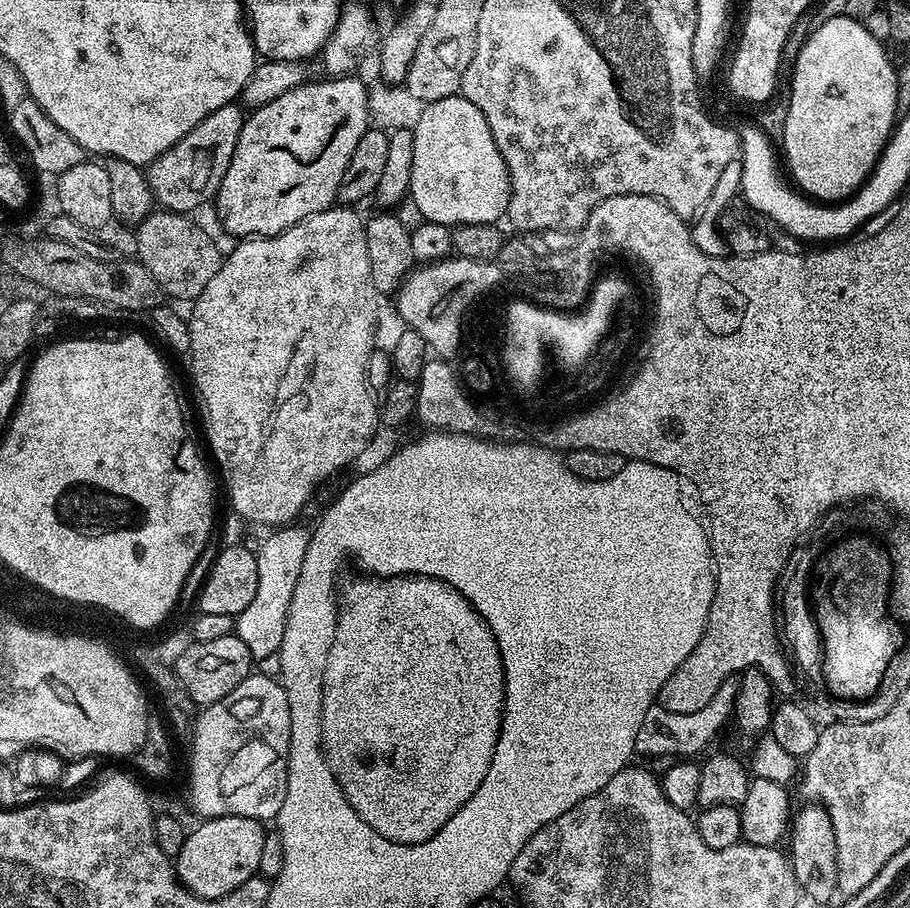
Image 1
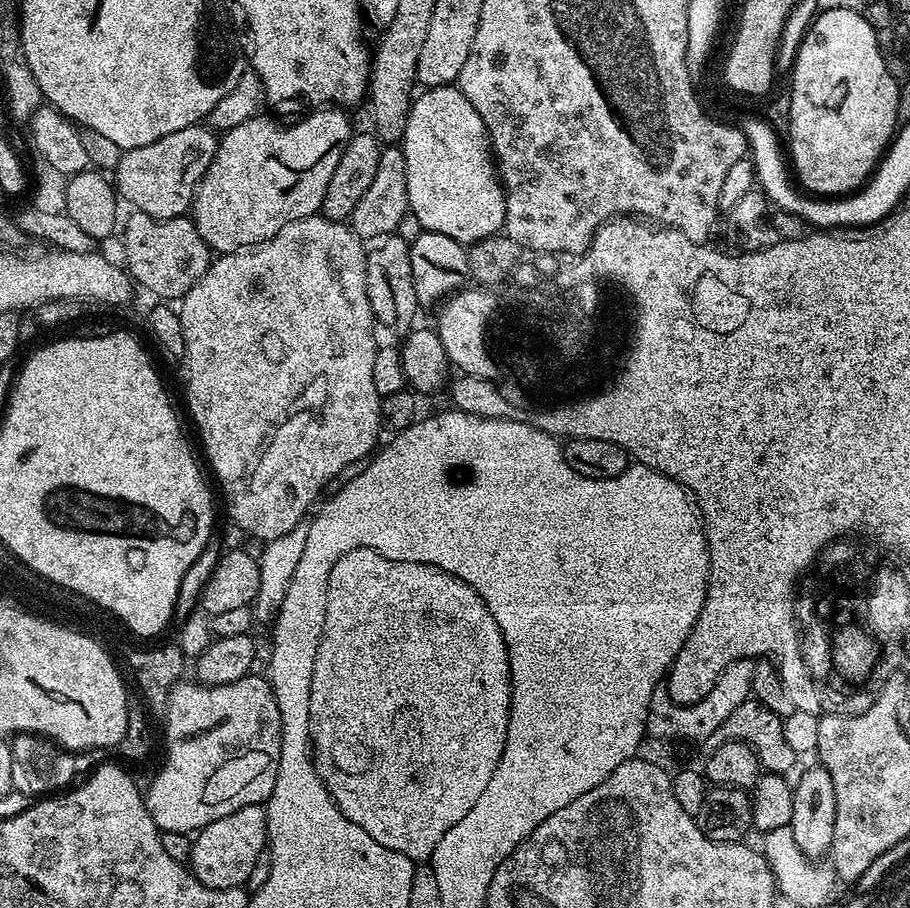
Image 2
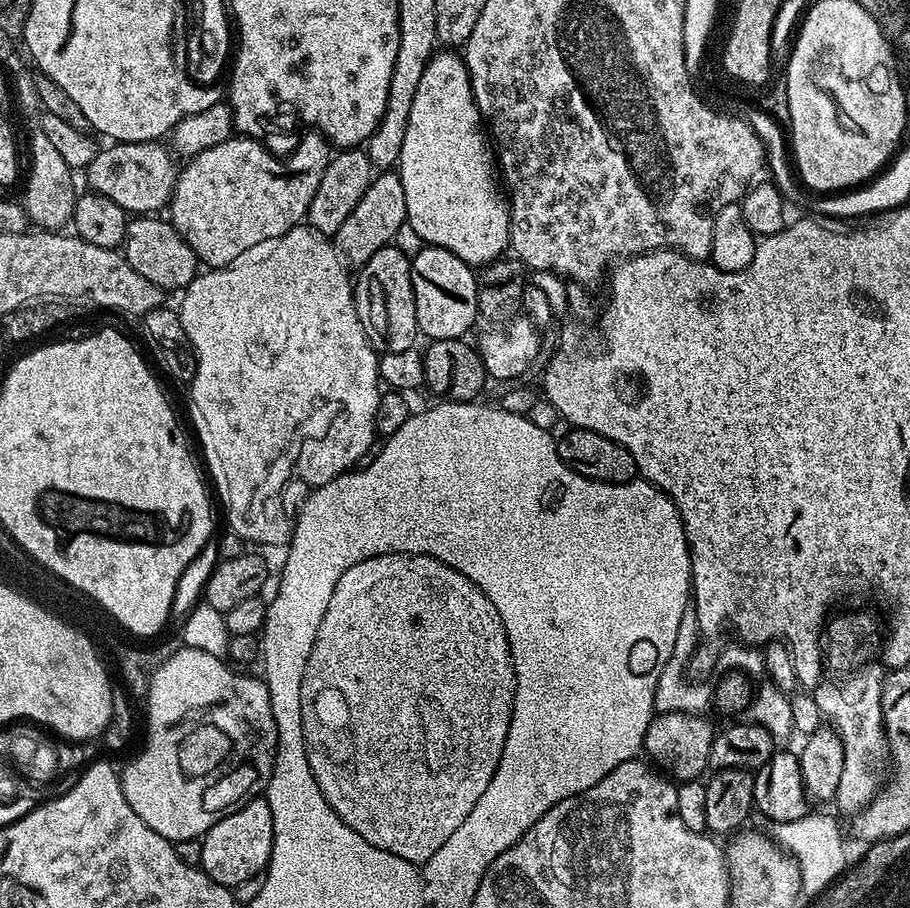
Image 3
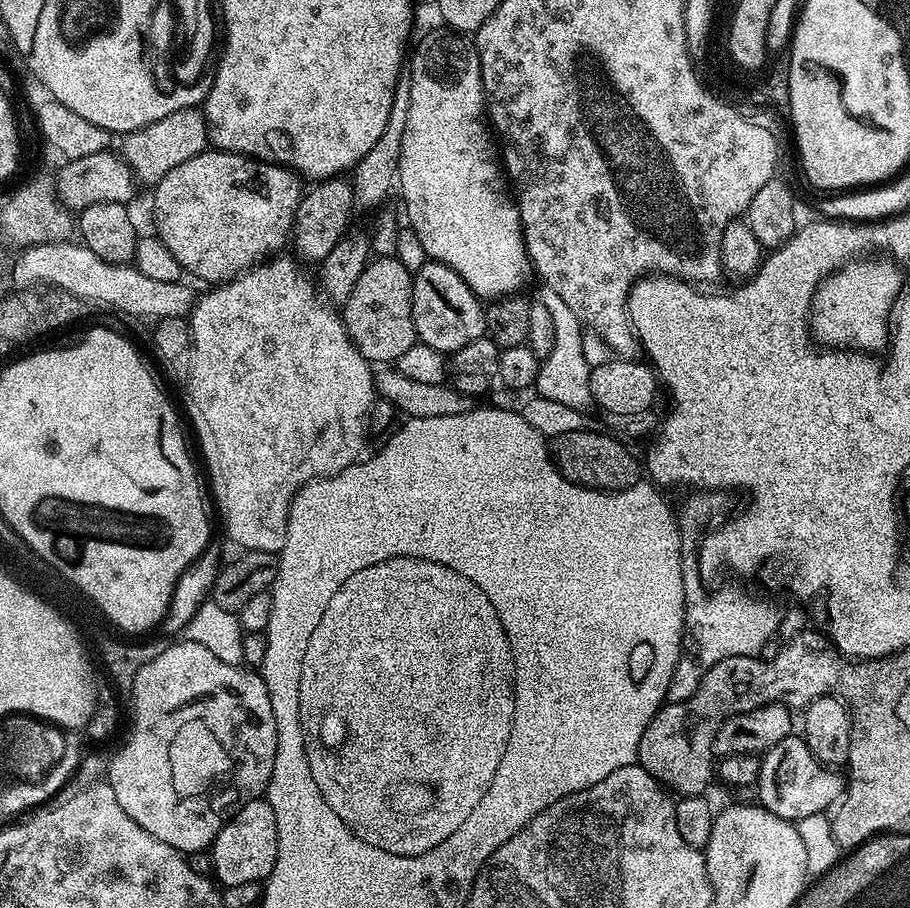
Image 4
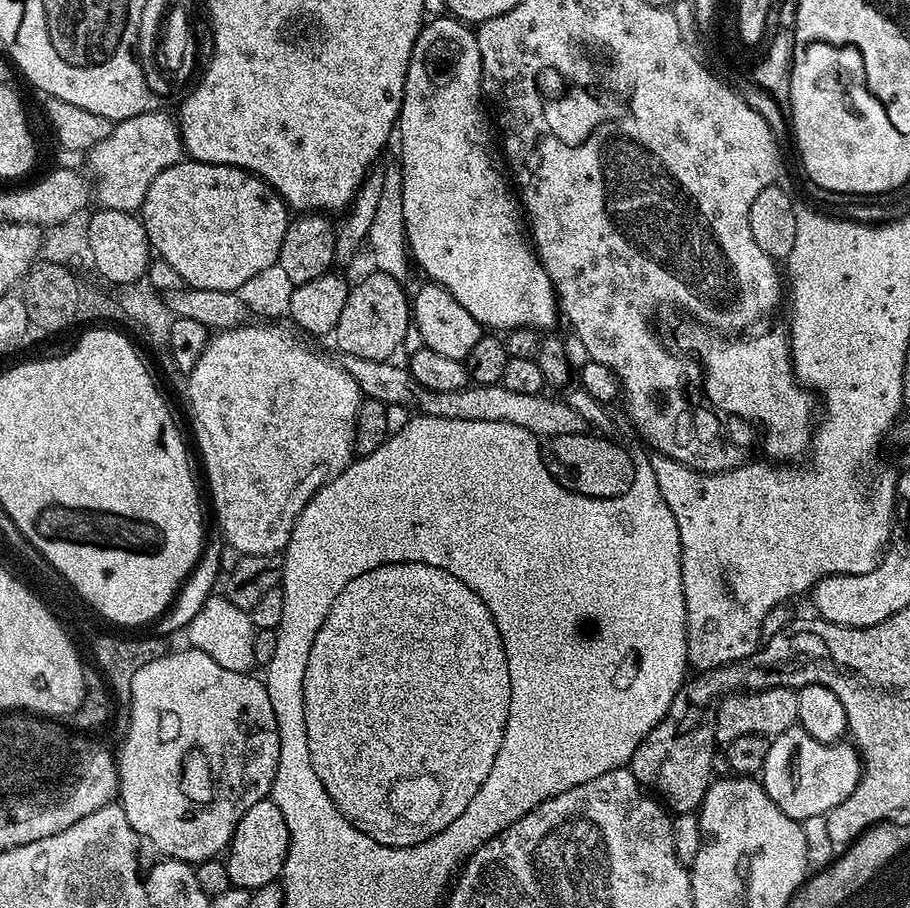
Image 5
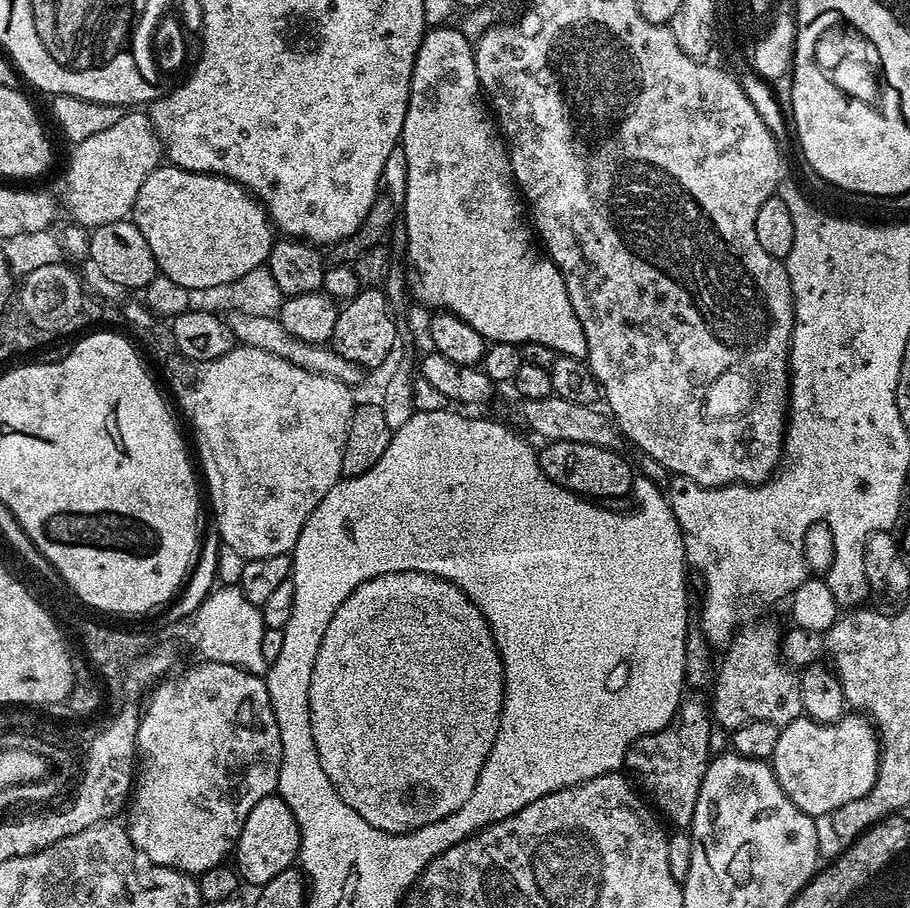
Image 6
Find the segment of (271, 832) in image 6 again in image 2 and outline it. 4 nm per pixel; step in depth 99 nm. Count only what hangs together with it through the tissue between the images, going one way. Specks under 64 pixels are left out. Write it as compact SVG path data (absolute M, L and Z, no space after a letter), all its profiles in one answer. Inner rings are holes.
M251 804L218 822L210 822L192 840L190 870L207 888L239 888L250 878L258 856L265 852L268 839L268 813L264 804Z

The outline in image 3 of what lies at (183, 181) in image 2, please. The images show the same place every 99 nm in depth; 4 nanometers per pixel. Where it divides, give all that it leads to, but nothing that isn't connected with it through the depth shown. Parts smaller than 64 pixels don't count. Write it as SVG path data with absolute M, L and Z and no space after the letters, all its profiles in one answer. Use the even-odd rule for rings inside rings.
M143 140L129 144L112 142L107 145L109 148L101 147L86 169L87 187L110 198L110 202L118 202L118 206L129 214L156 214L159 208L167 209L176 185L178 160L162 145Z

